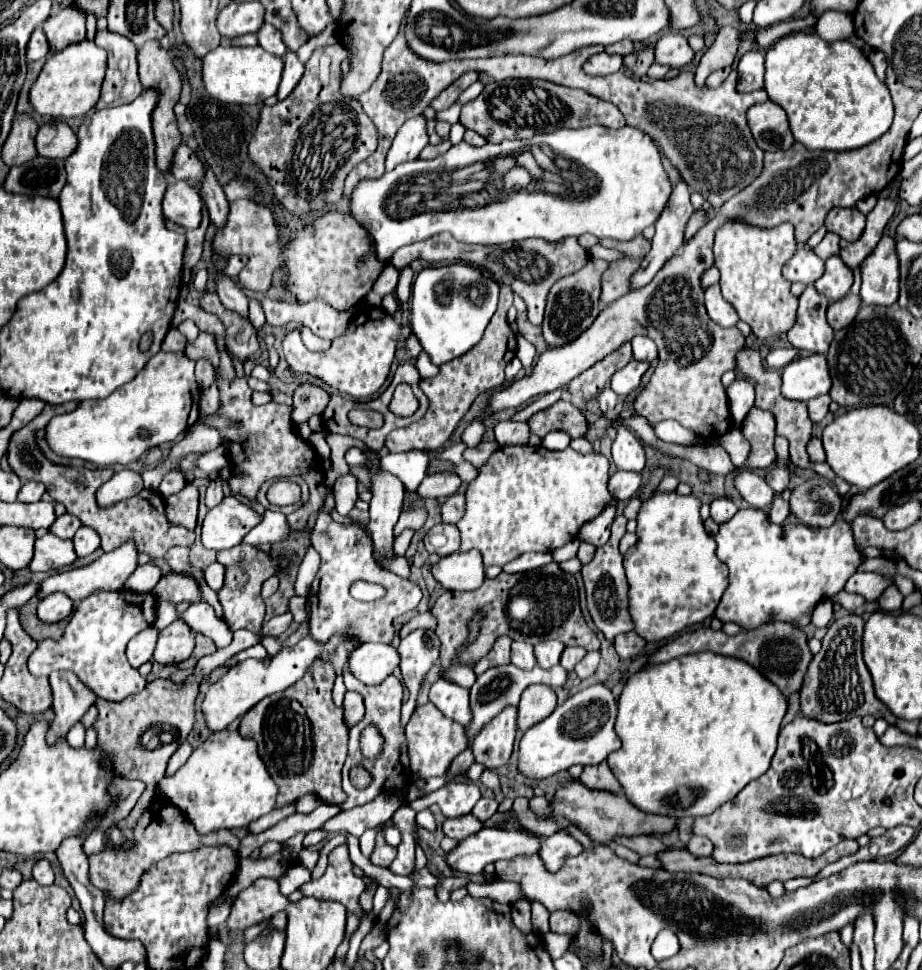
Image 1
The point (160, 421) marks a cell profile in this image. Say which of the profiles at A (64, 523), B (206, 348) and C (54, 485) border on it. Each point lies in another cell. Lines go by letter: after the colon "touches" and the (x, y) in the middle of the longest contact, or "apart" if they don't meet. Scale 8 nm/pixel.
A: apart
B: touches (187, 355)
C: touches (104, 466)

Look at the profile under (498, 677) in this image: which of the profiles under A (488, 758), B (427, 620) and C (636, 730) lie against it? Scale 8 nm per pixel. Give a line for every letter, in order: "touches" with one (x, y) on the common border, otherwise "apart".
A: touches (491, 719)
B: apart
C: apart

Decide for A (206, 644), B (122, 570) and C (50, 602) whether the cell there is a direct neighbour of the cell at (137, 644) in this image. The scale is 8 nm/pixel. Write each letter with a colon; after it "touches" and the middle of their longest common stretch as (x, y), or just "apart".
A: apart
B: apart
C: apart

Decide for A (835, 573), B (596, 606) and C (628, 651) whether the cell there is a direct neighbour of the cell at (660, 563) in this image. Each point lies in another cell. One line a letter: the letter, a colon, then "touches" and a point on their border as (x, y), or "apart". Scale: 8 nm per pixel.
A: touches (727, 570)
B: touches (627, 592)
C: touches (641, 636)

